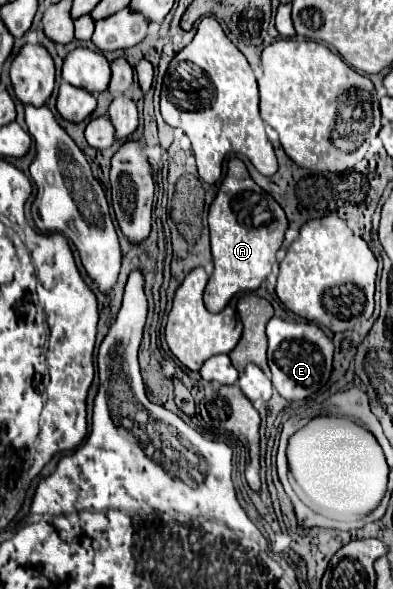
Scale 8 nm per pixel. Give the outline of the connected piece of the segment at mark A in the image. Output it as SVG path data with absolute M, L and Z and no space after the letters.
M234 156L228 160L226 178L222 180L216 198L208 208L208 226L214 272L204 290L204 304L210 312L220 312L234 294L258 290L272 272L288 220L280 204L250 178L246 164Z

